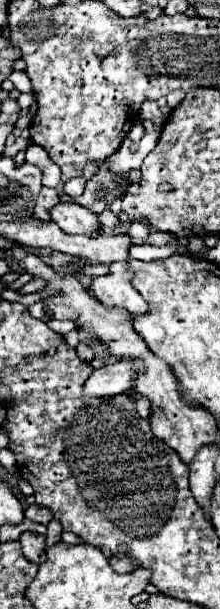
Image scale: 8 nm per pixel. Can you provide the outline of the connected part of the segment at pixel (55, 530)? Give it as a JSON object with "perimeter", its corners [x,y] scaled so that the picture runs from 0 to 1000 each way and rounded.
{"perimeter":[[[241,851],[241,854],[214,860],[214,880],[205,880],[214,887],[205,887],[205,893],[214,893],[214,897],[259,893],[259,890],[277,887],[277,870],[286,870],[286,867],[277,867],[268,857]]]}

